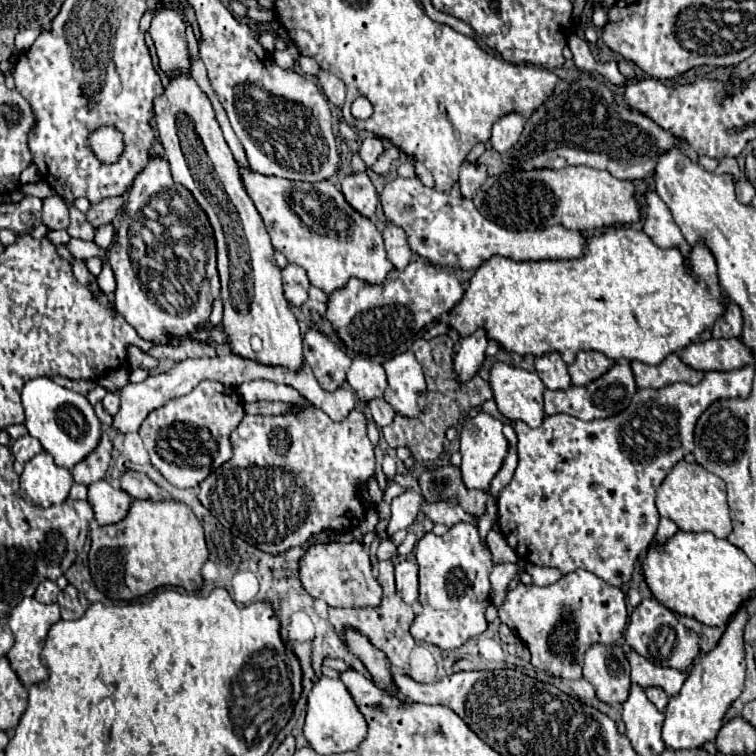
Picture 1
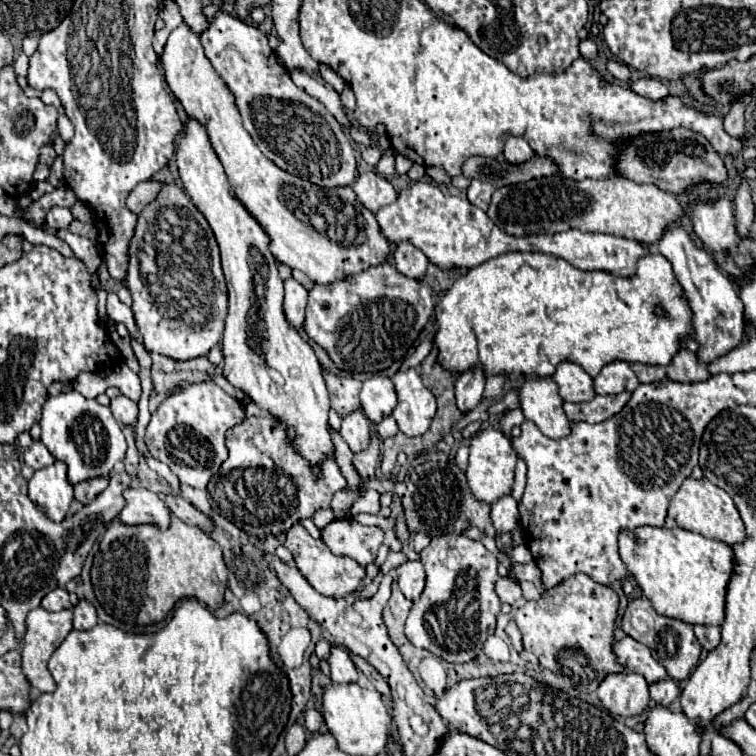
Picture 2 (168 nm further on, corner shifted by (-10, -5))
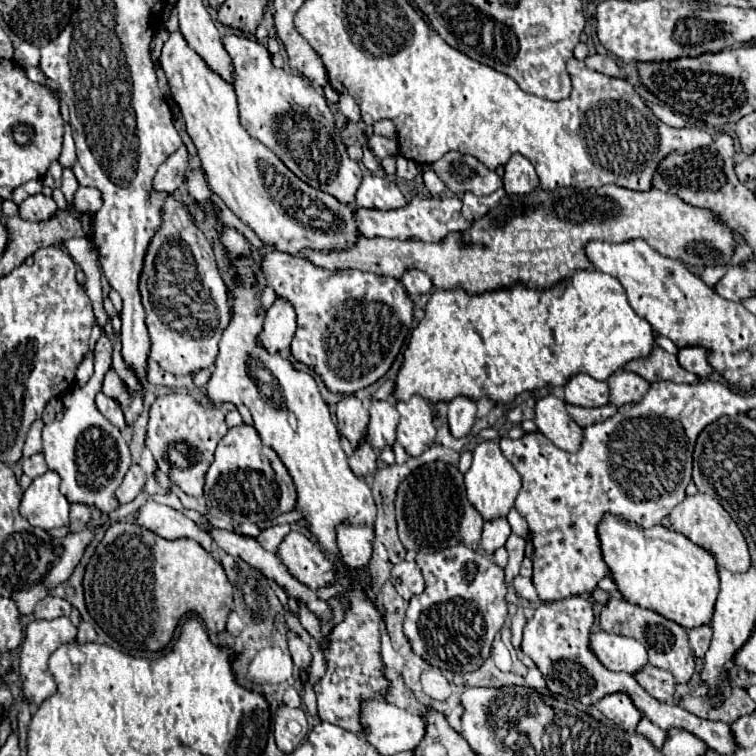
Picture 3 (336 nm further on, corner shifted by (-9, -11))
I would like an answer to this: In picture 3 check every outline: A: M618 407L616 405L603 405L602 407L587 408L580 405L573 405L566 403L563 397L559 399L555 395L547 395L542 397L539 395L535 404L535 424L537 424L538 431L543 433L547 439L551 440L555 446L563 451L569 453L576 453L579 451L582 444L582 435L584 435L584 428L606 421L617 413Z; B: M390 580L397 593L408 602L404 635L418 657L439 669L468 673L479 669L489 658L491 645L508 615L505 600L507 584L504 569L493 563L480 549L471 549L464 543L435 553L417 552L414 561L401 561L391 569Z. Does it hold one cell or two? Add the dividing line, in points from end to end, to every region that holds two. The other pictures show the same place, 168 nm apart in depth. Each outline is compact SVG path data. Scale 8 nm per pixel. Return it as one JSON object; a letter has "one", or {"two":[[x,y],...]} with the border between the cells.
{"A":{"two":[[566,403],[566,411],[572,420],[583,428]]},"B":{"two":[[414,561],[420,568],[424,587],[418,594],[414,594],[407,601]]}}

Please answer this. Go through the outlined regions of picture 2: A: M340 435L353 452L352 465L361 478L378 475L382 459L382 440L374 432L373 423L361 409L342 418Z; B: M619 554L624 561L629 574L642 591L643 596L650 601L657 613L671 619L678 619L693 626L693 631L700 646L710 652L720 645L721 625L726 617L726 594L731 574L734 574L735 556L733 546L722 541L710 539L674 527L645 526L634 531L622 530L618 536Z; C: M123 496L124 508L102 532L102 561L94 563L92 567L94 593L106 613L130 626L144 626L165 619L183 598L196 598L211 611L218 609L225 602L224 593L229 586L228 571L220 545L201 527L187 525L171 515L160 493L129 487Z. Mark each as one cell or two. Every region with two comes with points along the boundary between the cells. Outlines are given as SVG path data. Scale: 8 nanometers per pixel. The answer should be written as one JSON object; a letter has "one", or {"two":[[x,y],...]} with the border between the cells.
{"A":{"two":[[373,431],[369,435],[367,445],[360,451],[353,452]]},"B":{"two":[[693,626],[695,624],[702,624],[720,627]]},"C":{"two":[[171,515],[169,524],[163,530],[153,523],[125,524],[117,517]]}}

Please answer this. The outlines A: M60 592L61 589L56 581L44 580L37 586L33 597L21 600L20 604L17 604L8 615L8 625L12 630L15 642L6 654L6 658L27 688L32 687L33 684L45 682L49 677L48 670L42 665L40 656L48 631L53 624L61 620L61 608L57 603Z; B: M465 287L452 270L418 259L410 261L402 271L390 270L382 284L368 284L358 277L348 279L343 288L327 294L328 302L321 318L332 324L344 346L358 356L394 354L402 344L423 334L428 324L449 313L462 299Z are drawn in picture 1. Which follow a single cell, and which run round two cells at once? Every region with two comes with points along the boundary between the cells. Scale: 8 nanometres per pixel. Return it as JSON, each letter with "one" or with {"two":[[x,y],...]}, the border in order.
{"A":{"two":[[33,598],[44,603],[56,603]]},"B":"one"}

